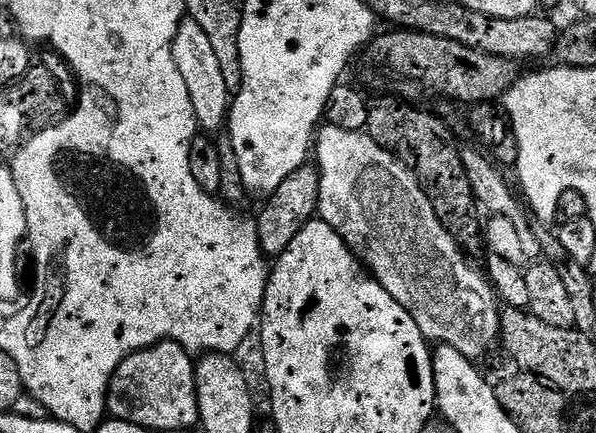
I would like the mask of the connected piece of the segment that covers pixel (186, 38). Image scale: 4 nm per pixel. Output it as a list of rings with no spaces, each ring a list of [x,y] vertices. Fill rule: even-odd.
[[[190,16],[184,17],[183,23],[177,28],[171,51],[177,69],[185,79],[185,88],[189,88],[189,100],[193,100],[198,129],[203,132],[222,131],[231,112],[233,91],[229,84],[225,84],[225,75],[221,73],[221,64],[217,64],[217,56],[213,53],[213,44],[209,44],[209,36],[205,36],[205,28],[201,28],[201,24],[197,24],[197,20]]]

